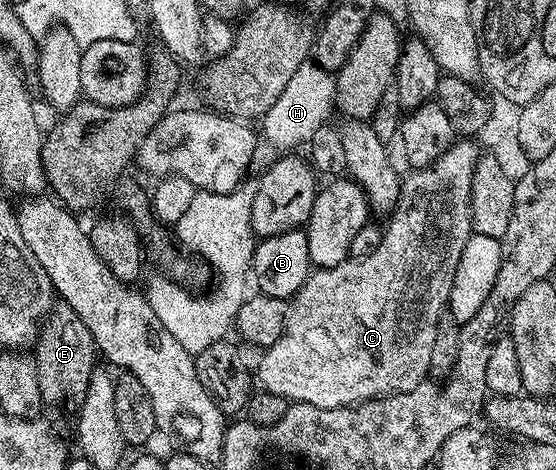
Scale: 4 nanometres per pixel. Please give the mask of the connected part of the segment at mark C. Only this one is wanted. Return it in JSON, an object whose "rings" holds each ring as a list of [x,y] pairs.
{"rings":[[[457,141],[438,161],[428,167],[418,167],[411,172],[412,176],[405,178],[400,186],[400,196],[396,202],[396,210],[391,212],[384,227],[382,245],[378,245],[370,257],[354,259],[349,257],[345,263],[333,267],[322,267],[313,270],[301,285],[298,292],[290,299],[284,317],[284,332],[261,355],[260,364],[254,367],[254,383],[261,391],[278,393],[278,397],[292,403],[318,405],[318,409],[338,409],[339,407],[354,407],[357,403],[365,403],[368,399],[378,399],[381,395],[397,395],[403,391],[414,389],[418,384],[429,378],[430,357],[433,352],[435,333],[438,330],[439,318],[446,312],[450,289],[454,285],[454,273],[458,273],[458,261],[462,261],[462,249],[466,249],[466,241],[470,241],[474,230],[471,219],[471,182],[474,181],[476,162],[482,154],[481,148],[475,147],[472,141]]]}

